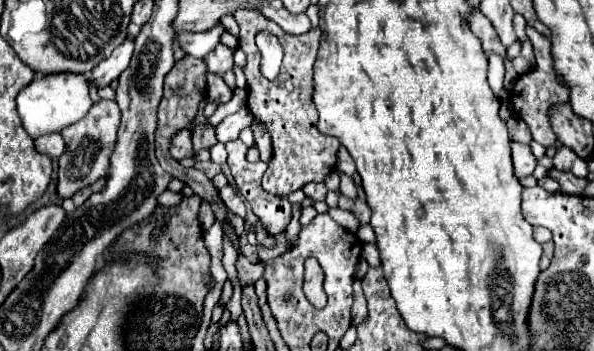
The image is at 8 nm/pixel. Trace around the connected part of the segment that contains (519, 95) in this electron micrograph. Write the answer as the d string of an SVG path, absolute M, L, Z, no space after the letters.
M527 26L525 28L527 32L527 38L531 40L533 48L535 48L535 58L537 58L537 66L527 72L527 74L521 74L513 86L513 92L511 92L511 102L513 102L513 108L515 108L515 114L519 118L523 118L527 122L527 126L531 128L533 132L533 140L537 140L539 144L543 146L551 146L555 144L557 136L555 132L551 130L551 122L549 122L549 108L553 104L559 104L559 102L567 102L569 96L567 96L567 88L563 84L559 84L559 78L555 76L553 68L551 68L551 44L549 44L549 38L547 36L541 36L535 28Z

